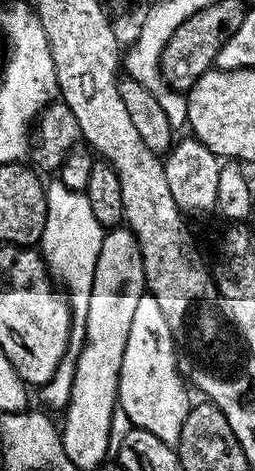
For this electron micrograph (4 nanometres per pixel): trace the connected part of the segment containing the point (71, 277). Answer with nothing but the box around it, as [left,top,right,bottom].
[38,178,105,409]

